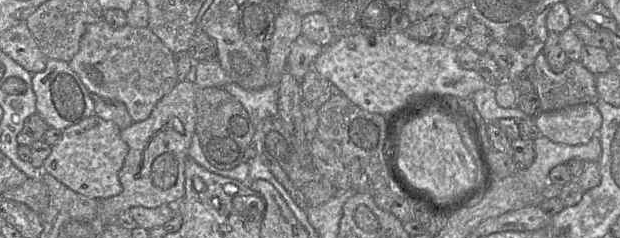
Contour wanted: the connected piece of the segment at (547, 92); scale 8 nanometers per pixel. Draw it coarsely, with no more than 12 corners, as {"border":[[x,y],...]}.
{"border":[[542,51],[533,66],[542,112],[600,99],[579,60],[555,73]]}

